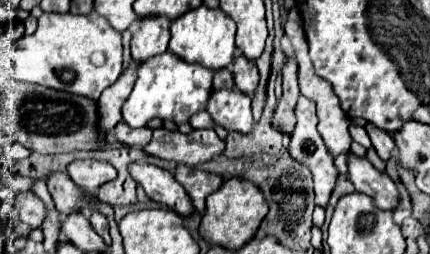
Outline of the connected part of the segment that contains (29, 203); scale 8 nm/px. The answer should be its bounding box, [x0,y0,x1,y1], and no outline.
[16,191,46,229]

